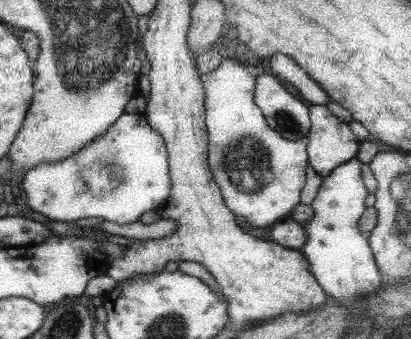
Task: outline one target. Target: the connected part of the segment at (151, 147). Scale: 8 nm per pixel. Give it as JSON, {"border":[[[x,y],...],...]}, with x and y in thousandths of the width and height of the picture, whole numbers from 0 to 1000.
{"border":[[[311,330],[292,339],[248,395],[231,401],[226,416],[192,437],[156,472],[127,484],[97,484],[73,496],[54,525],[54,563],[63,572],[63,608],[83,625],[151,655],[234,655],[263,652],[307,664],[350,649],[360,625],[399,614],[416,590],[416,525],[409,496],[409,445],[399,404],[389,401],[367,369],[358,342]]]}

